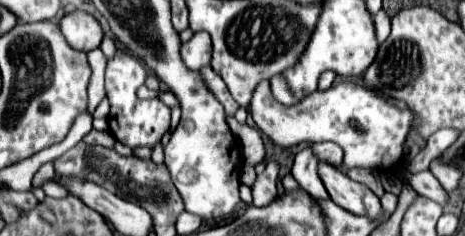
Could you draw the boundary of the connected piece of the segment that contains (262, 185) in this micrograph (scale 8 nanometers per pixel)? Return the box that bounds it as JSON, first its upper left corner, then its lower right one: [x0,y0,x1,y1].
[251,163,279,205]

